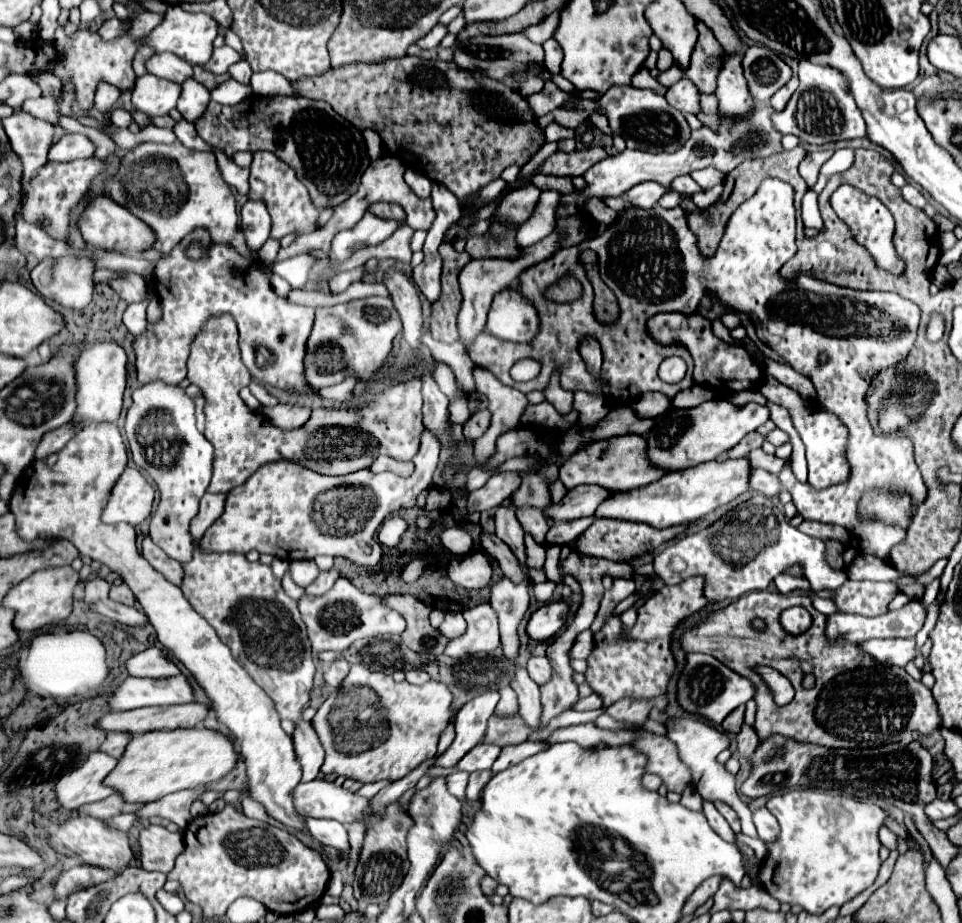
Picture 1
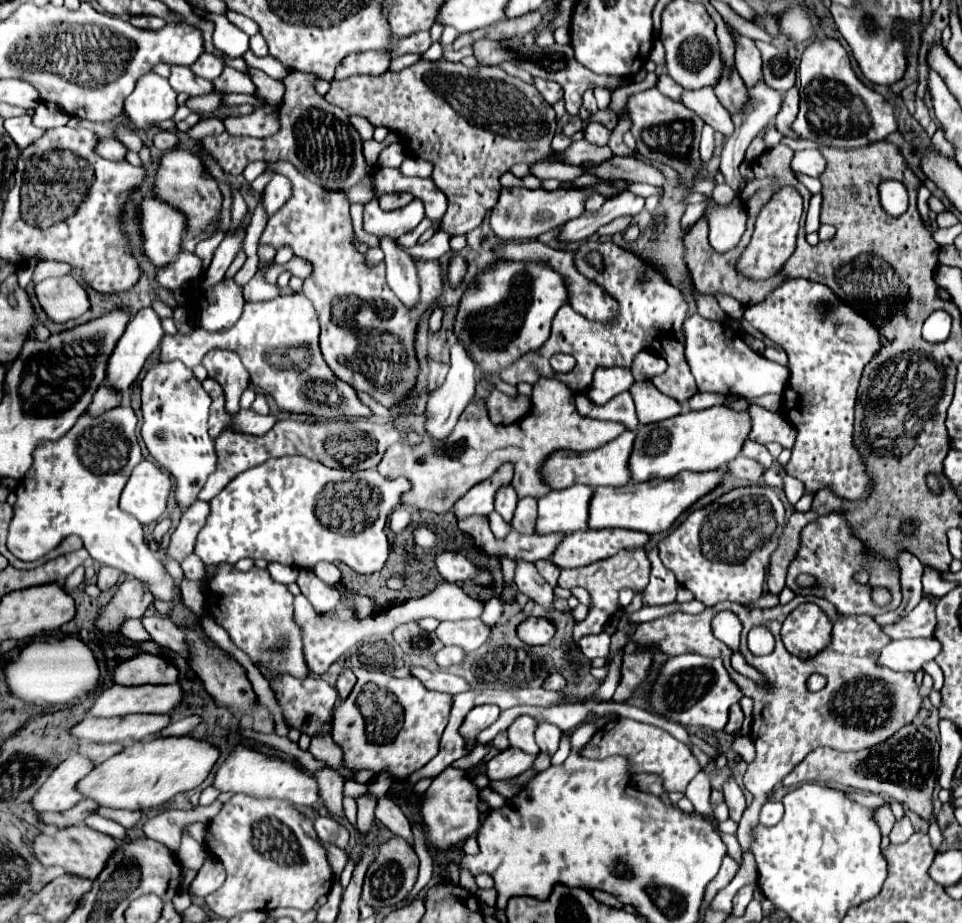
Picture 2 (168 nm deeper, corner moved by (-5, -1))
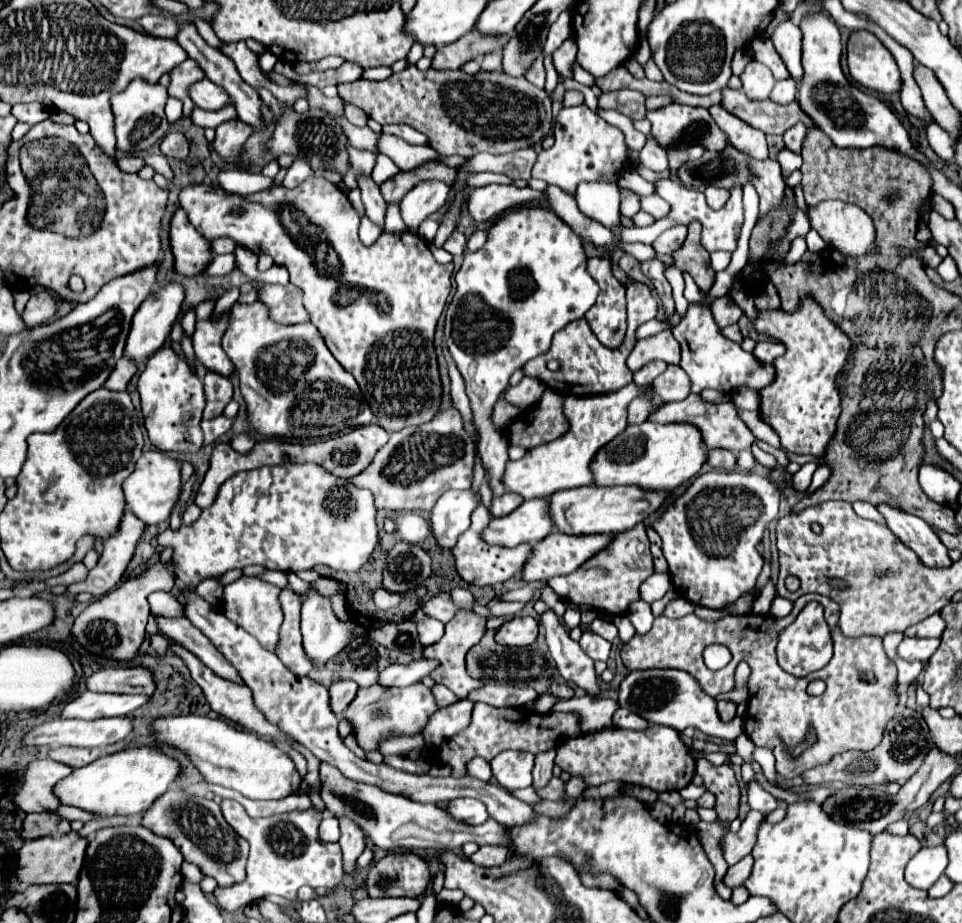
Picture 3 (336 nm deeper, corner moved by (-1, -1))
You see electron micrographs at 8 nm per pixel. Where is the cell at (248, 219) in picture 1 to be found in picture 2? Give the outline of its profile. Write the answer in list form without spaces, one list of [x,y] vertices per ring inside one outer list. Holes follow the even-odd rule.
[[[274,175],[274,179],[268,183],[268,187],[262,193],[262,201],[266,207],[266,213],[272,215],[278,211],[288,199],[292,197],[292,183],[284,175]]]

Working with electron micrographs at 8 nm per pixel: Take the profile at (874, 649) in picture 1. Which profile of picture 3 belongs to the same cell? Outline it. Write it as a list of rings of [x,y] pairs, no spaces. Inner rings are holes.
[[[904,637],[898,645],[898,657],[904,661],[922,661],[926,663],[934,651],[938,649],[940,639],[918,639],[918,637]]]

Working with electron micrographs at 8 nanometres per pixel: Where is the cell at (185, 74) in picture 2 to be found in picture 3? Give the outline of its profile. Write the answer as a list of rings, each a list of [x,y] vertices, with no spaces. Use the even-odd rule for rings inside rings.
[[[202,79],[194,85],[190,85],[188,95],[200,109],[208,109],[208,111],[218,111],[220,107],[232,103],[230,97],[226,95],[226,91],[220,89],[218,85],[214,85],[210,79]]]

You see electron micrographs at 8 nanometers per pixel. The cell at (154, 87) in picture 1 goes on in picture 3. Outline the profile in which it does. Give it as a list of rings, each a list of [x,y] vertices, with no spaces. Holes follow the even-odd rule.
[[[134,79],[126,91],[118,93],[112,97],[112,111],[116,117],[116,147],[124,153],[136,153],[150,149],[154,143],[158,143],[166,131],[168,131],[168,121],[164,113],[164,105],[168,99],[168,89],[160,83],[146,83],[144,79]],[[134,129],[140,131],[136,143],[132,143],[132,133]],[[148,143],[148,145],[146,145]]]

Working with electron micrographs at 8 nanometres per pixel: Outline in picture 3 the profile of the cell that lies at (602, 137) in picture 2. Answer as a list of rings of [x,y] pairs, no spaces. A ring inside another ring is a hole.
[[[586,105],[564,107],[556,117],[554,137],[556,143],[538,155],[538,161],[532,169],[532,177],[542,179],[548,185],[558,185],[570,195],[574,195],[576,185],[580,181],[598,181],[602,177],[608,179],[612,173],[628,165],[624,133],[594,115]]]

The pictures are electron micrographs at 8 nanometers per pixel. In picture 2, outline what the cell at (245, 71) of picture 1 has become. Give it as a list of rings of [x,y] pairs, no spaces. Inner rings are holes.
[[[250,69],[250,77],[256,85],[256,97],[262,97],[268,101],[268,105],[276,105],[284,95],[284,85],[272,77],[268,77],[260,69]]]

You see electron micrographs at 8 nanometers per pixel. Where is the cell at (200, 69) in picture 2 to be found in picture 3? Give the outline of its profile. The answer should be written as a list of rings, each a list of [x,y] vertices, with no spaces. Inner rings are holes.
[[[186,59],[184,63],[180,63],[176,69],[172,69],[172,81],[170,81],[170,87],[168,87],[168,93],[172,97],[180,97],[183,102],[183,115],[182,117],[190,117],[190,111],[194,107],[194,103],[190,101],[190,97],[186,95],[186,89],[204,79],[204,71],[202,67],[198,67],[198,63],[194,63],[194,59]]]

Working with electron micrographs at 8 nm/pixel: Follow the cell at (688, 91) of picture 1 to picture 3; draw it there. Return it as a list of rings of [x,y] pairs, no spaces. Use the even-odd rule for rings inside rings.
[[[714,105],[708,109],[712,119],[718,121],[718,127],[726,133],[730,145],[734,145],[736,149],[744,149],[750,153],[750,157],[762,161],[768,157],[768,147],[766,147],[766,135],[758,129],[752,129],[750,125],[746,125],[744,121],[740,121],[738,117],[730,115],[728,111],[724,111],[720,105]]]

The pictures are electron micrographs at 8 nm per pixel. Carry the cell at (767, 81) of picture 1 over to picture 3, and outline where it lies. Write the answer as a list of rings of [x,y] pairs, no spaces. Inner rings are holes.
[[[758,35],[756,39],[750,41],[750,53],[752,53],[754,59],[762,61],[772,71],[774,79],[786,79],[786,77],[790,77],[786,65],[782,63],[780,55],[776,53],[772,41],[766,35]]]

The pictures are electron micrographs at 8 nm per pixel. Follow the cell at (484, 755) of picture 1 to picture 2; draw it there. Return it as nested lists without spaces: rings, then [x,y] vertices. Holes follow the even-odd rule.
[[[508,747],[506,751],[498,753],[494,759],[490,759],[486,763],[486,775],[492,781],[502,781],[502,779],[514,779],[518,775],[522,775],[524,771],[528,771],[538,755],[530,755],[522,749],[516,747]]]

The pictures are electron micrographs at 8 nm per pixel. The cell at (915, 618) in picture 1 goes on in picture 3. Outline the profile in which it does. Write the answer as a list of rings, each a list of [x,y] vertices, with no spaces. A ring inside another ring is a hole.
[[[934,613],[934,615],[926,617],[924,621],[908,627],[906,635],[910,635],[910,637],[942,637],[944,627],[946,627],[944,619],[938,613]]]

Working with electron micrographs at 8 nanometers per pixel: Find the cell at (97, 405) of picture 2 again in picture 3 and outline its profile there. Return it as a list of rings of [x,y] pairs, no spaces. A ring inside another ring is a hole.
[[[120,359],[120,361],[116,363],[114,371],[110,373],[108,381],[104,383],[104,387],[106,387],[108,391],[126,391],[126,385],[128,385],[128,381],[132,379],[134,371],[136,371],[134,361],[130,361],[130,359]]]

